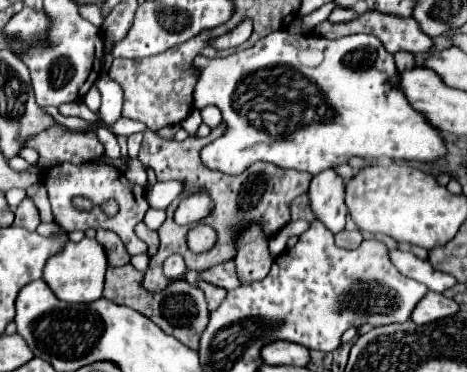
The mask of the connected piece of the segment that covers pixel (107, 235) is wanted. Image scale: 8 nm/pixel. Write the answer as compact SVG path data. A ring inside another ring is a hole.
M97 231L97 241L105 247L111 267L123 267L129 263L131 255L127 253L123 241L113 231Z

